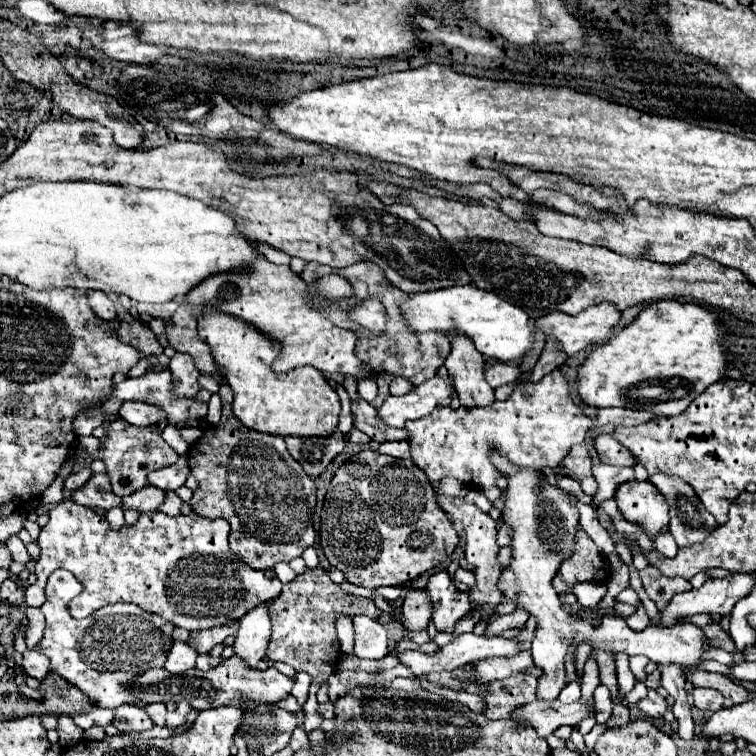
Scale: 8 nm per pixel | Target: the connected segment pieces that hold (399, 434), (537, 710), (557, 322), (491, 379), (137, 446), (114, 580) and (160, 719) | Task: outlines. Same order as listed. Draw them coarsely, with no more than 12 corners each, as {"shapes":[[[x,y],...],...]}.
{"shapes":[[[351,402],[355,428],[377,442],[409,440],[409,430],[385,426],[377,410]],[[535,700],[513,710],[517,726],[547,738],[595,712],[581,702]],[[603,302],[551,312],[535,328],[567,356],[609,340],[621,312]],[[503,362],[485,370],[491,388],[511,384],[519,378],[519,366]],[[117,418],[101,460],[119,496],[149,486],[147,474],[179,454],[157,434]],[[63,500],[41,528],[39,580],[83,584],[73,618],[131,602],[189,632],[275,600],[229,522],[145,512],[109,530]],[[147,704],[145,712],[155,726],[165,726],[165,704]]]}

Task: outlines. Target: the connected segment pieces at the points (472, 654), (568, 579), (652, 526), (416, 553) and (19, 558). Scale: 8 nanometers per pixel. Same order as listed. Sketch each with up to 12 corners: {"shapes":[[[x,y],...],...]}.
{"shapes":[[[459,634],[435,654],[397,654],[415,676],[513,656],[519,642]],[[579,528],[577,550],[553,578],[557,594],[607,582],[605,560]],[[625,482],[615,500],[651,540],[669,528],[669,506],[651,482]],[[371,450],[333,476],[319,538],[369,590],[459,542],[425,472]],[[17,536],[5,544],[15,562],[29,562],[27,548]]]}

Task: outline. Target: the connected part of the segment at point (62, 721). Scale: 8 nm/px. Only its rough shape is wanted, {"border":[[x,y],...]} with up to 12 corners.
{"border":[[59,716],[57,732],[63,748],[83,740],[69,716]]}

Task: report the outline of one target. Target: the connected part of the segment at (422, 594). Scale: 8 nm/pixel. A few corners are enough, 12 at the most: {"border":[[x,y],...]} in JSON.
{"border":[[407,590],[401,612],[409,632],[427,630],[427,590]]}

